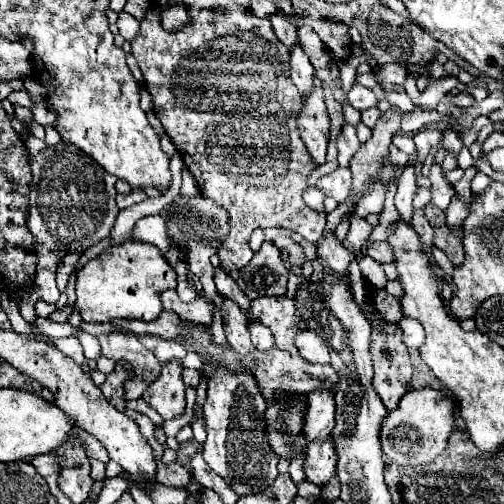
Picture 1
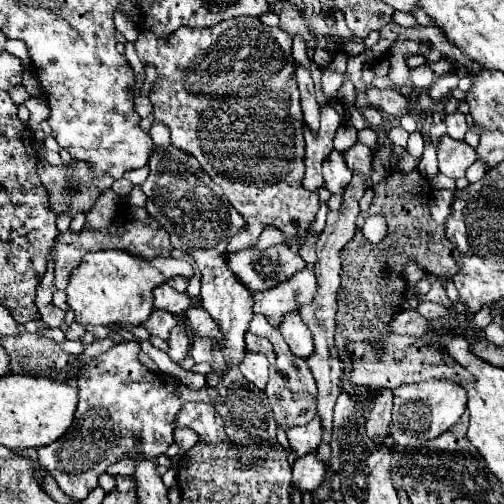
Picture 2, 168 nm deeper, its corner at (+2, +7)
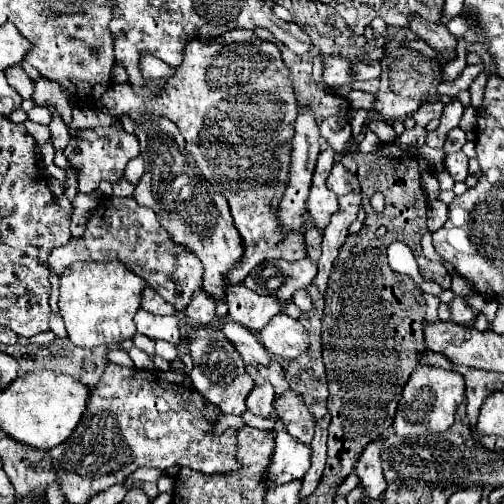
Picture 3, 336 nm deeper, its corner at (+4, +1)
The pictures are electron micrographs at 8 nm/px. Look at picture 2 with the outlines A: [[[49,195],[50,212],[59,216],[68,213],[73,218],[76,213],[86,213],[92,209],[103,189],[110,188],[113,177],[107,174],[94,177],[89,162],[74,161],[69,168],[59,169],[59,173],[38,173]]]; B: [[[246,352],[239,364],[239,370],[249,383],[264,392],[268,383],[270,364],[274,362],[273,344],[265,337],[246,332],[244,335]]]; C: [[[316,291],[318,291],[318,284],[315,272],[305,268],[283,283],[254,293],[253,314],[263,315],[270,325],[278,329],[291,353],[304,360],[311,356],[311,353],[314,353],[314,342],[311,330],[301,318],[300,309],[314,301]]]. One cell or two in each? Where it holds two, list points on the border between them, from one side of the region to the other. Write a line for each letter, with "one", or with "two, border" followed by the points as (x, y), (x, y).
A: one
B: two, border (246, 351), (262, 352), (271, 362)
C: two, border (299, 312), (288, 312), (275, 327)

